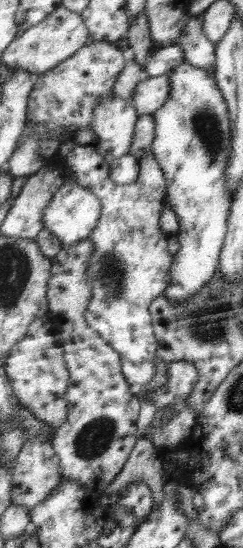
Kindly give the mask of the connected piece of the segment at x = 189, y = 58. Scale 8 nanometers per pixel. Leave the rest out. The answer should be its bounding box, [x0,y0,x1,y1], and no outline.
[176,17,216,69]

